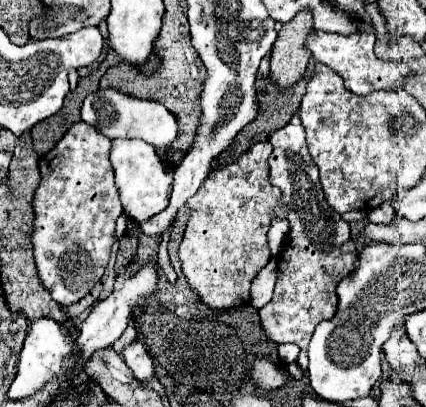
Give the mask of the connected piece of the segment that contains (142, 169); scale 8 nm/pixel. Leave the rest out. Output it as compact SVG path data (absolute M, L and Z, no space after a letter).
M116 139L112 141L110 161L116 171L116 189L120 193L126 215L140 223L164 211L164 207L168 205L168 187L172 185L174 171L162 163L152 145L144 143L142 139Z

